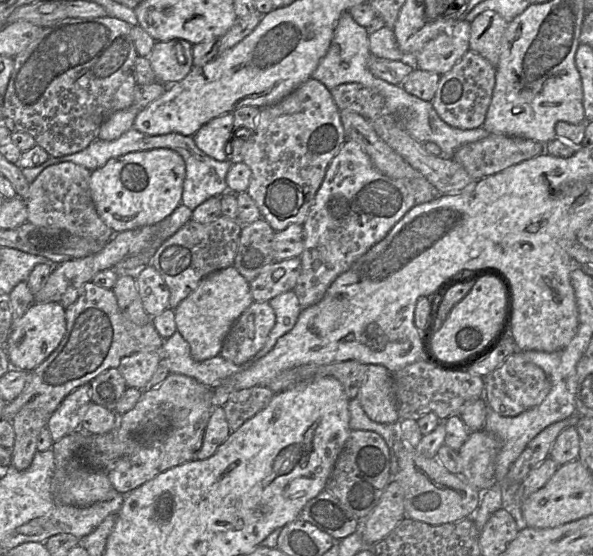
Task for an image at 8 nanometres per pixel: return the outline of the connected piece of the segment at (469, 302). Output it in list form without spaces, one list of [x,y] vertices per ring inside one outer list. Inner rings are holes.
[[[484,276],[474,283],[467,295],[457,303],[441,325],[434,325],[428,348],[441,361],[457,361],[479,350],[496,332],[503,318],[505,291],[495,277]]]

